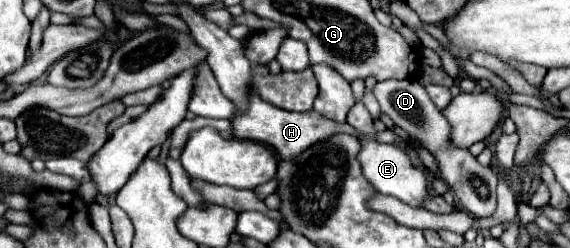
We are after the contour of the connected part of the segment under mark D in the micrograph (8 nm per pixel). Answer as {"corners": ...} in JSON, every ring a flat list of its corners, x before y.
{"corners":[[386,80,378,82,374,88,374,96,380,102,384,114,388,114,396,126,414,136,438,162,440,178,450,186,458,204,476,218,488,218,496,210,496,186,498,178,490,166,478,164,476,156,470,154,468,148,456,148,450,144,452,126,444,118,444,114,436,108,436,104,428,98,424,86,418,80]]}

